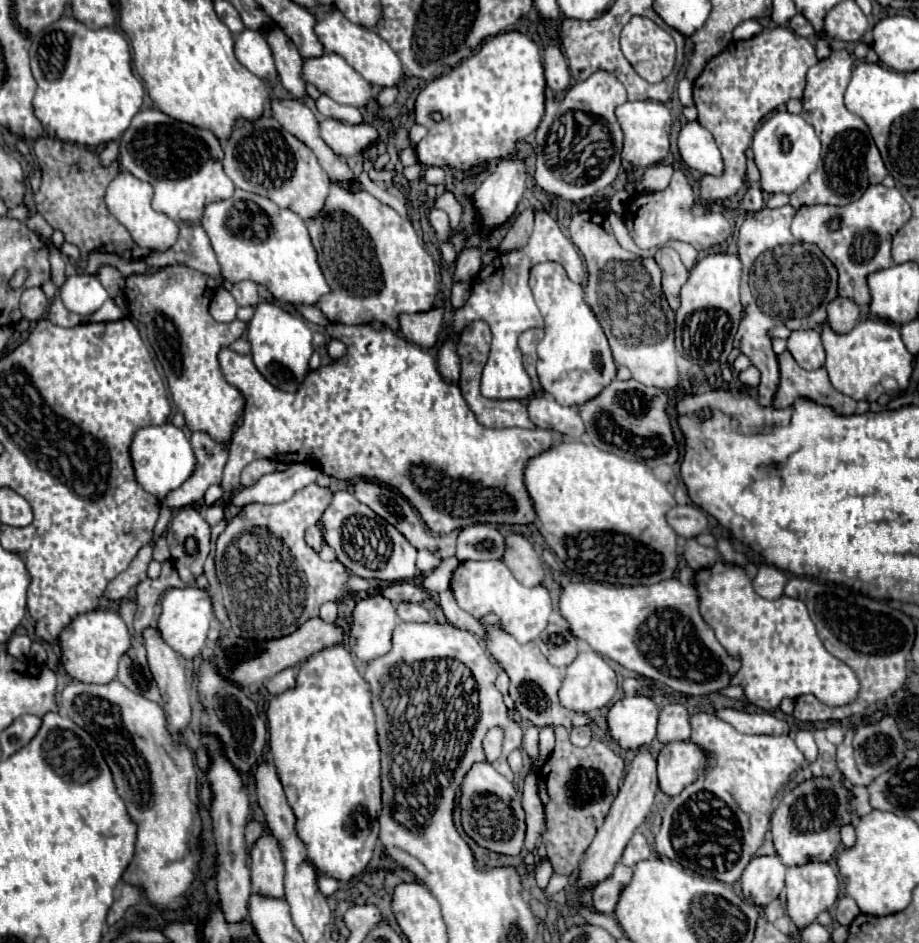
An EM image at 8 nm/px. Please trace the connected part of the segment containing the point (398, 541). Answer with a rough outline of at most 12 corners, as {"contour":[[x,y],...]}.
{"contour":[[336,491],[322,527],[354,575],[388,583],[416,577],[416,549],[348,491]]}

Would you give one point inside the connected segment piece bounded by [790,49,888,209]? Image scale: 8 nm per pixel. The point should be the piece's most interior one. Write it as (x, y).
(850, 163)

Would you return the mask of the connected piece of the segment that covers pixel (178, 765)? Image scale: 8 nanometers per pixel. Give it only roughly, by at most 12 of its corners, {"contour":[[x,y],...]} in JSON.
{"contour":[[72,681],[138,825],[122,879],[182,907],[202,829],[198,775],[158,703]]}

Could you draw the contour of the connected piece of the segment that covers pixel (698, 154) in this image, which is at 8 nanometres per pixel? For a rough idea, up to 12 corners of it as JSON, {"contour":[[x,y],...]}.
{"contour":[[698,121],[682,125],[678,151],[700,173],[720,175],[722,157]]}

